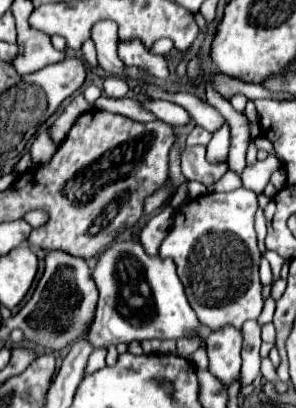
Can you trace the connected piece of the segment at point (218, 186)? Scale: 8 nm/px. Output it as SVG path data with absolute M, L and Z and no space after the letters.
M229 171L217 183L209 185L207 191L209 193L215 193L215 191L233 191L233 189L239 189L239 187L241 187L241 177L237 177L233 171Z

